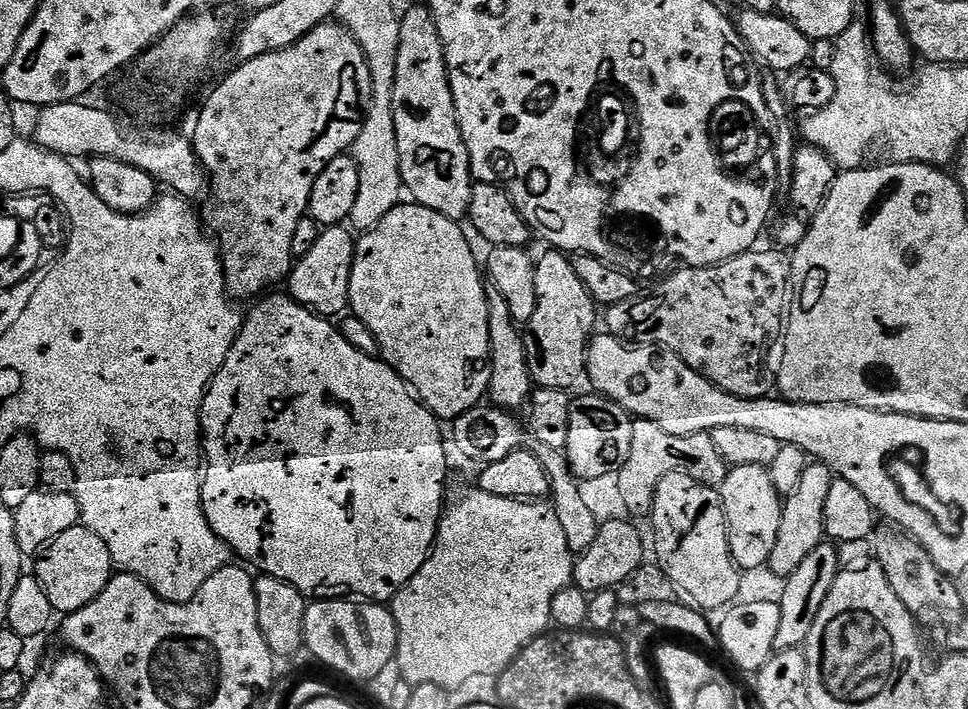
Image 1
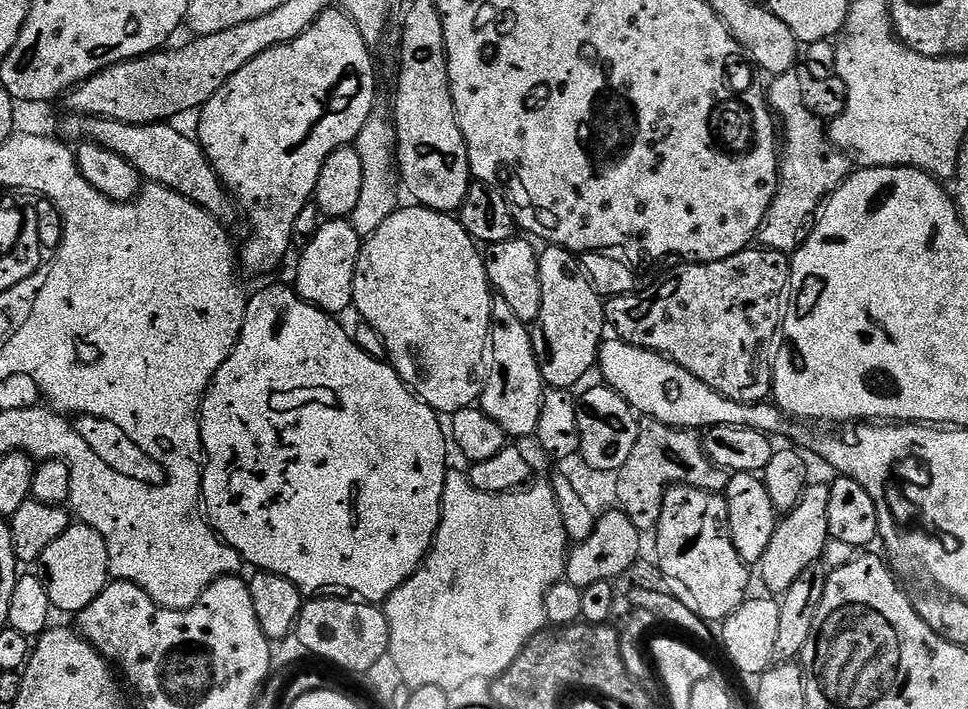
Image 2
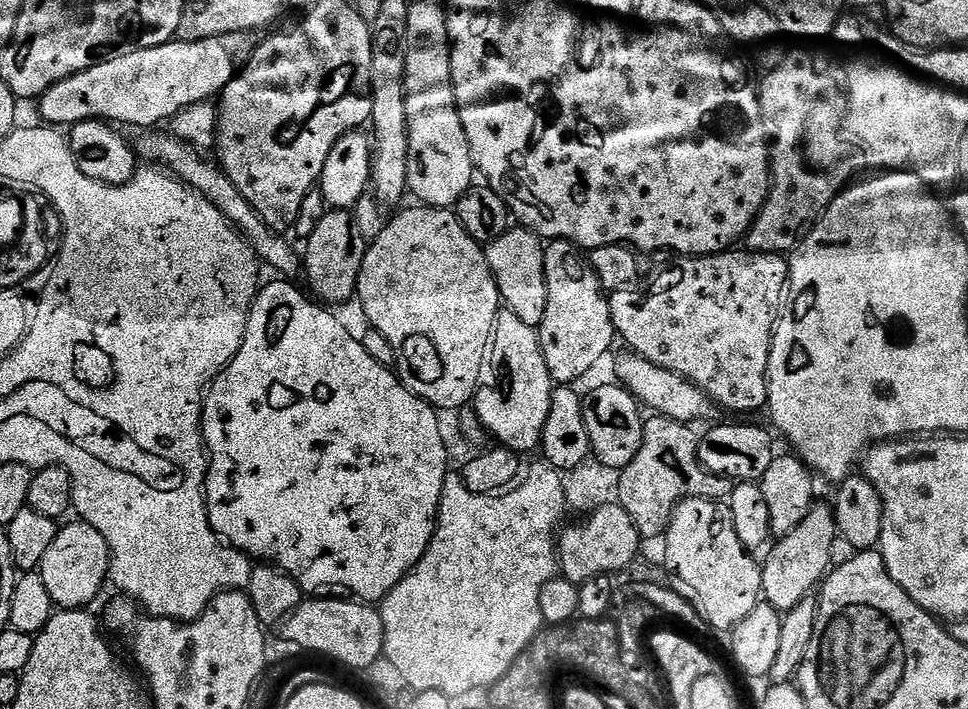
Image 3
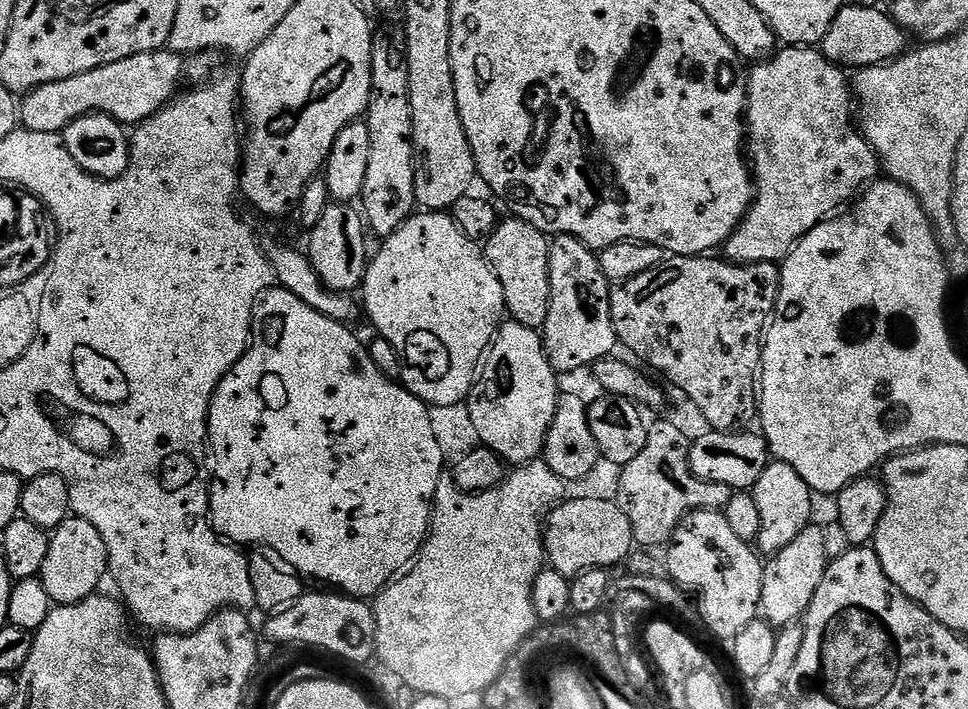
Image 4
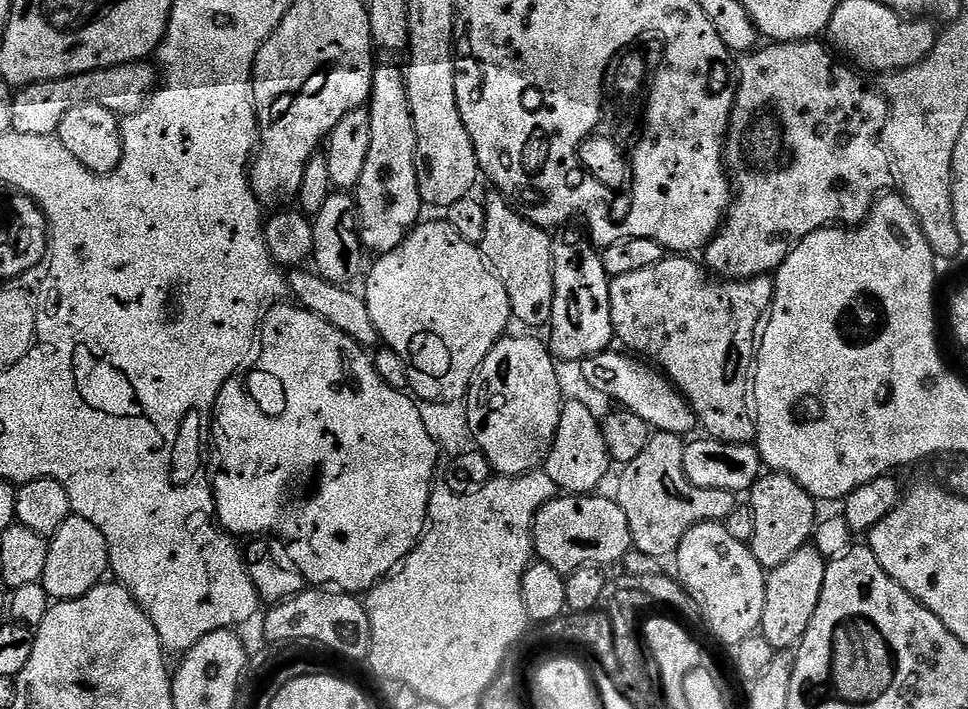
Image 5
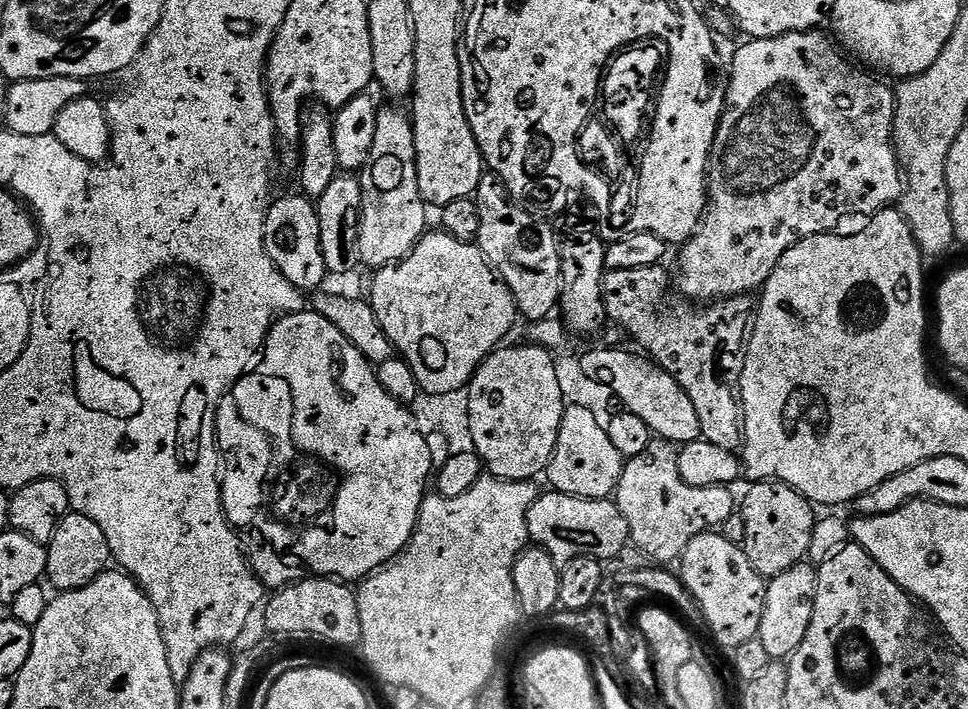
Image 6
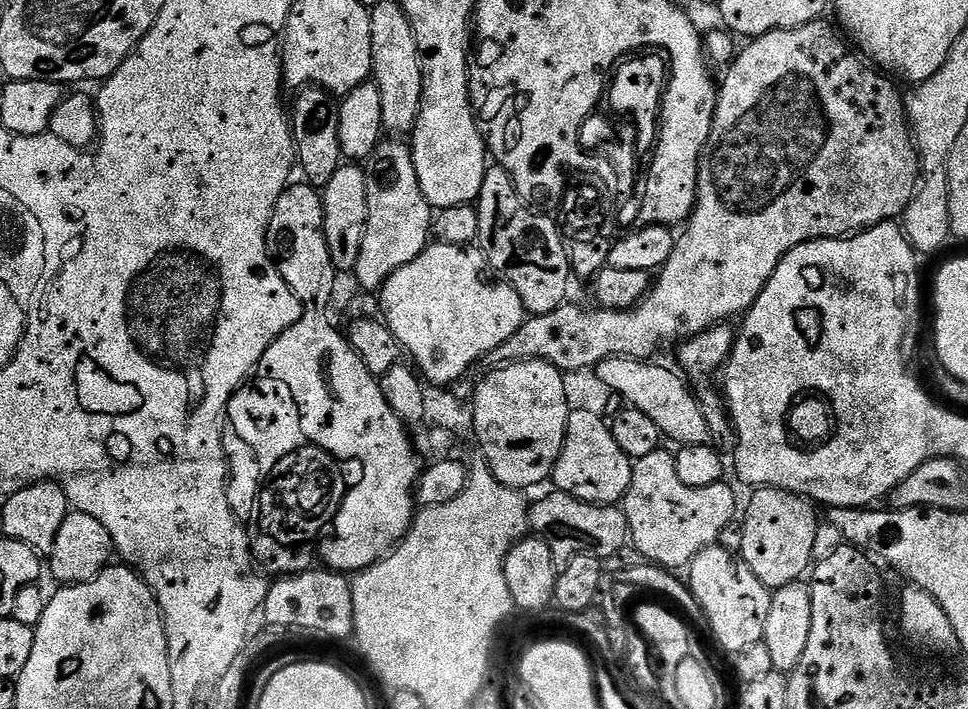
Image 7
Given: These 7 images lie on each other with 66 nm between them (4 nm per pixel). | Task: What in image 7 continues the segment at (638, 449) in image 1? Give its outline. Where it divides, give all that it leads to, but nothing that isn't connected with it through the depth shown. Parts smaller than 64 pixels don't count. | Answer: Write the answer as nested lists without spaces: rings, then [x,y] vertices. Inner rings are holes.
[[[668,450],[651,452],[646,454],[646,458],[633,463],[630,486],[622,501],[622,511],[628,520],[630,544],[640,550],[653,565],[669,570],[687,569],[698,553],[713,547],[719,541],[722,530],[726,530],[726,526],[738,516],[736,492],[728,482],[697,488],[686,486],[686,482],[678,478],[676,457]]]

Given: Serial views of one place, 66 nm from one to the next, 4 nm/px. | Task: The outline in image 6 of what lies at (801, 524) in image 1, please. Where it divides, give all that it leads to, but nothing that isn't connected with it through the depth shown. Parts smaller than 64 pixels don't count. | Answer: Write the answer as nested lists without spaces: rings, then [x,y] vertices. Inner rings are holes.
[[[801,562],[782,574],[771,577],[766,584],[766,602],[758,639],[766,650],[769,661],[784,662],[802,646],[810,618],[814,618],[817,569],[811,563]]]

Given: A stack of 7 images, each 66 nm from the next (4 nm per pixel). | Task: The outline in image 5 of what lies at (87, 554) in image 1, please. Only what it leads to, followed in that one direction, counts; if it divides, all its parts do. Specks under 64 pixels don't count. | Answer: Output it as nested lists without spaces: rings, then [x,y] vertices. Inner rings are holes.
[[[75,514],[69,516],[68,520],[62,522],[60,529],[48,540],[46,570],[42,583],[46,594],[53,601],[82,598],[82,594],[97,588],[109,572],[106,538],[102,530],[86,522],[86,518]]]

